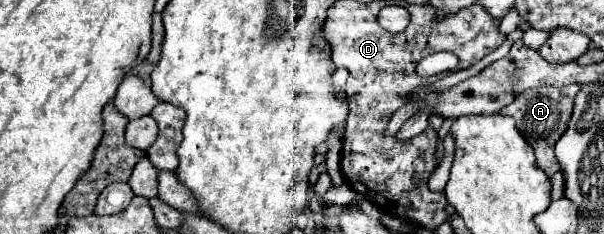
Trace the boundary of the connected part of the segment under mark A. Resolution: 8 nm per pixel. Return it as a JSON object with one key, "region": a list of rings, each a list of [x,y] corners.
{"region":[[[568,85],[562,89],[554,89],[554,87],[542,87],[538,91],[526,91],[520,93],[514,103],[510,103],[506,109],[502,109],[500,113],[510,115],[516,119],[516,127],[522,133],[522,137],[526,137],[528,145],[534,149],[534,153],[538,153],[536,163],[538,167],[552,177],[554,173],[558,173],[558,161],[554,157],[554,145],[556,141],[562,137],[562,133],[568,127],[568,119],[572,115],[572,105],[574,105],[574,97],[580,91],[580,85]]]}

